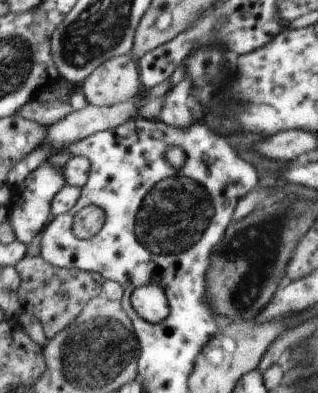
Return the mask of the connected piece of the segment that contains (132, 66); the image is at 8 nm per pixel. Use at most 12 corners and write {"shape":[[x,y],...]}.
{"shape":[[130,54],[105,61],[81,84],[87,104],[131,101],[139,90]]}

